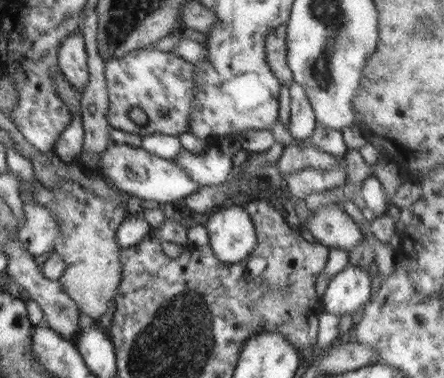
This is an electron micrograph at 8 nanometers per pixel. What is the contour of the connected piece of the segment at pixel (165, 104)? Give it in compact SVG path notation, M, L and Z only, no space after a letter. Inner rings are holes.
M151 46L131 53L120 59L104 63L108 93L108 123L125 133L141 138L153 134L179 137L189 132L189 117L195 97L195 79L199 77L195 64L188 63L173 52L163 52ZM141 107L147 114L147 122L138 125L129 117L129 109Z

